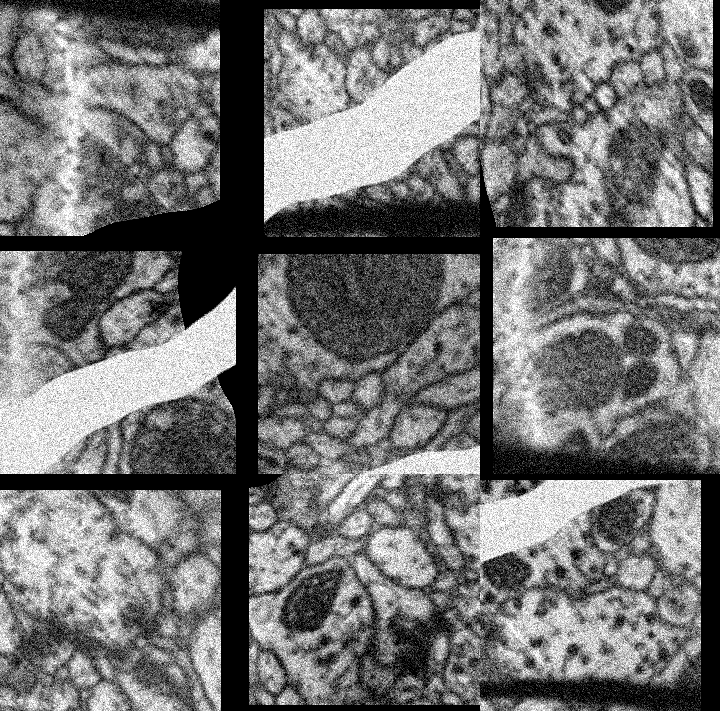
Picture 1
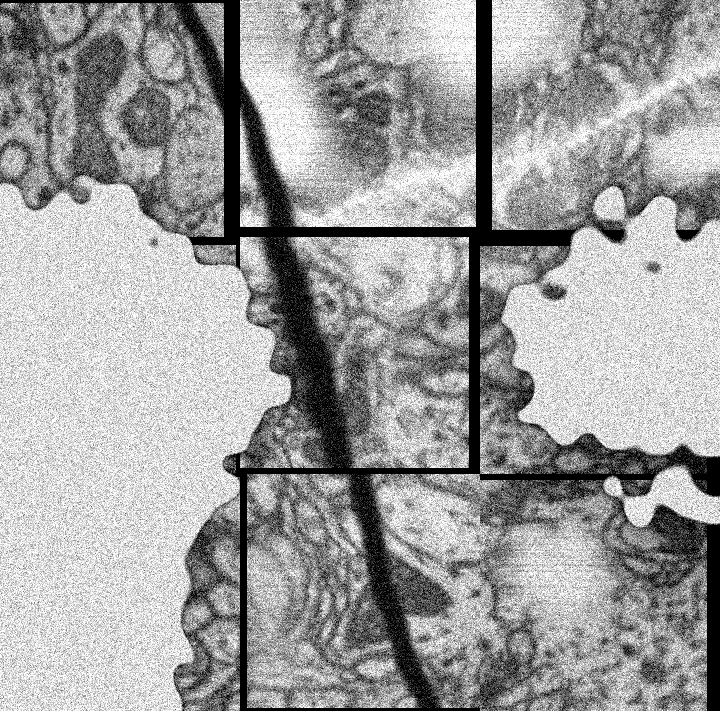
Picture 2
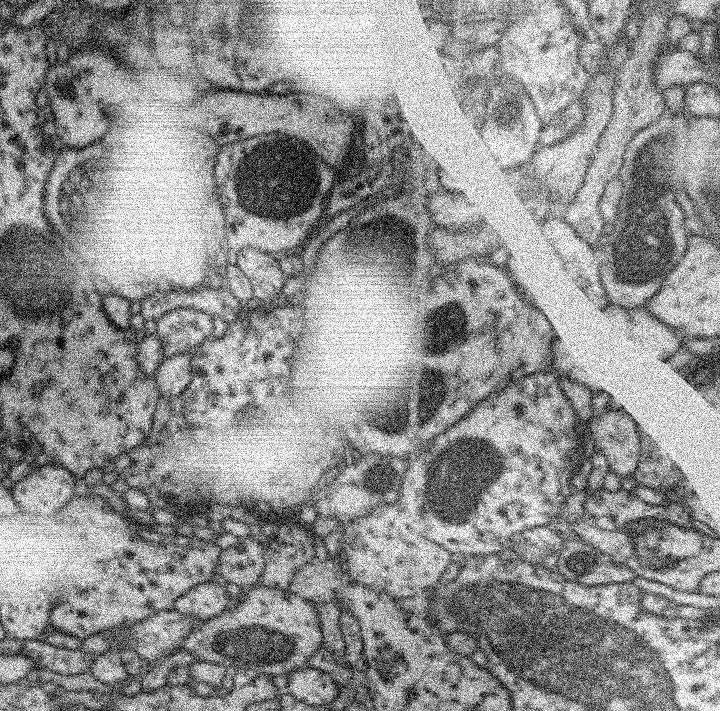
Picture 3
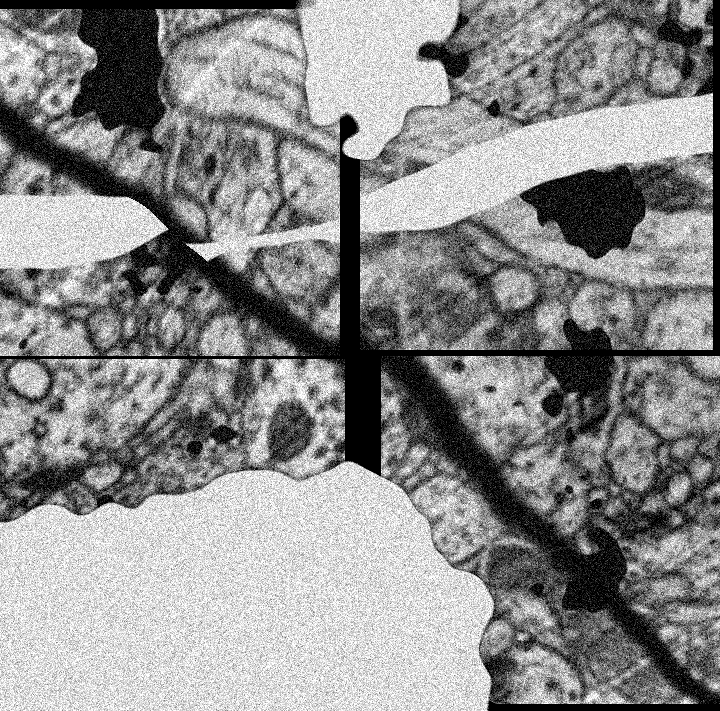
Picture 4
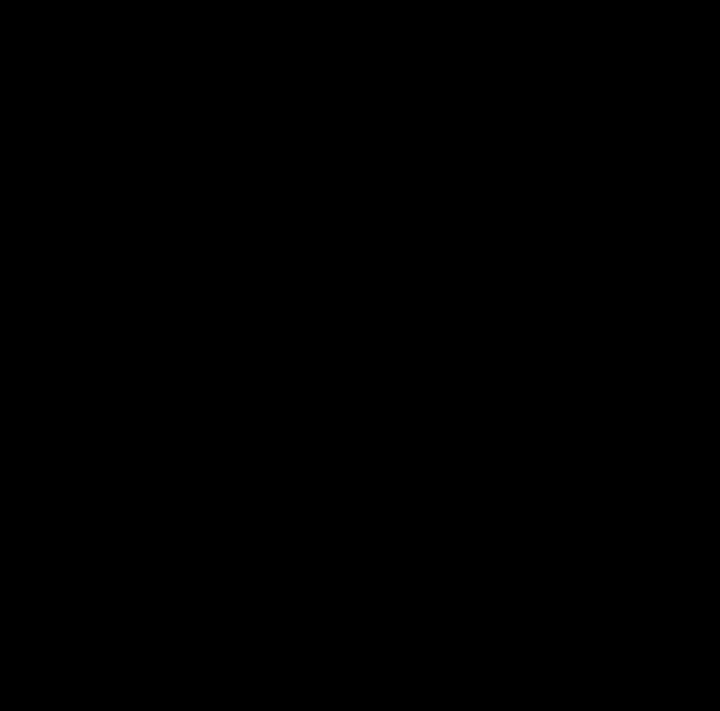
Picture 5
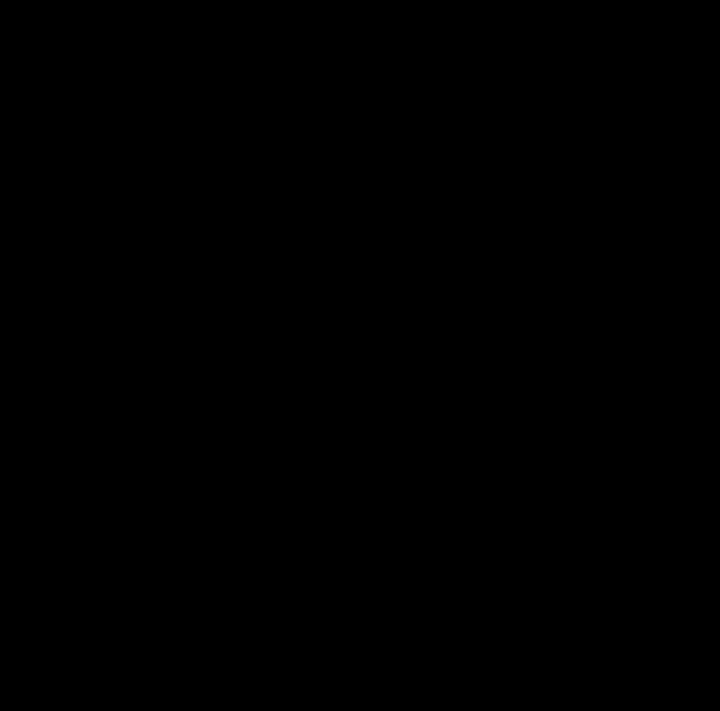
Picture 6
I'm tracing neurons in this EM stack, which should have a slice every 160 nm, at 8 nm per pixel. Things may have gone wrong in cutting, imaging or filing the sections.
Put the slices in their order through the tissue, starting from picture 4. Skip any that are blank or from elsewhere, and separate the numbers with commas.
4, 3, 1, 2

